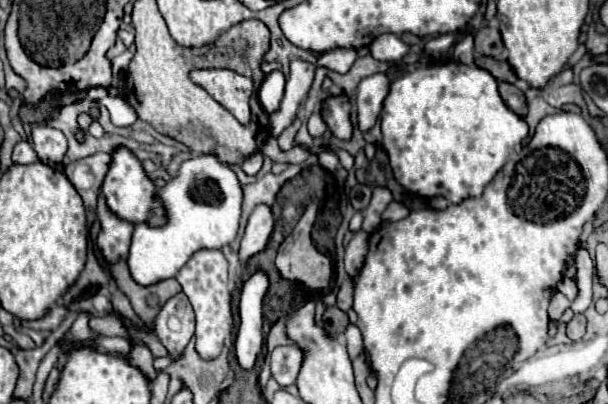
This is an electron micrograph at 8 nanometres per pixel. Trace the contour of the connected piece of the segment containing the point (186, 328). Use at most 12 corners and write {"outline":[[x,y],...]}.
{"outline":[[178,293],[158,313],[154,331],[172,357],[194,335],[194,311]]}

